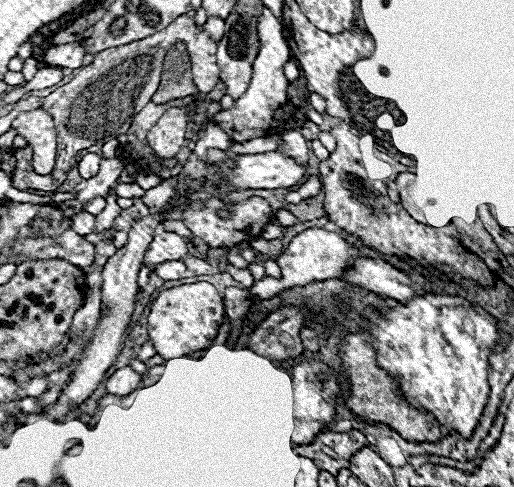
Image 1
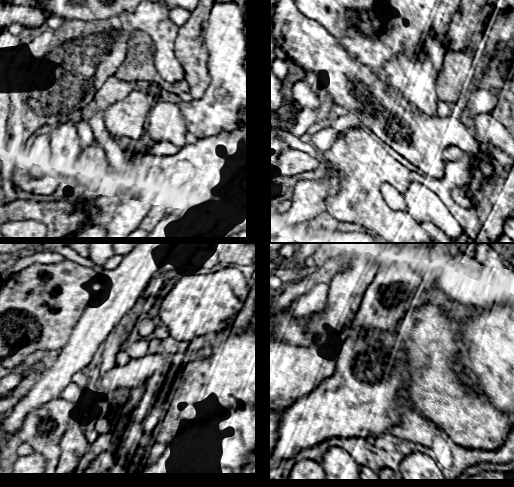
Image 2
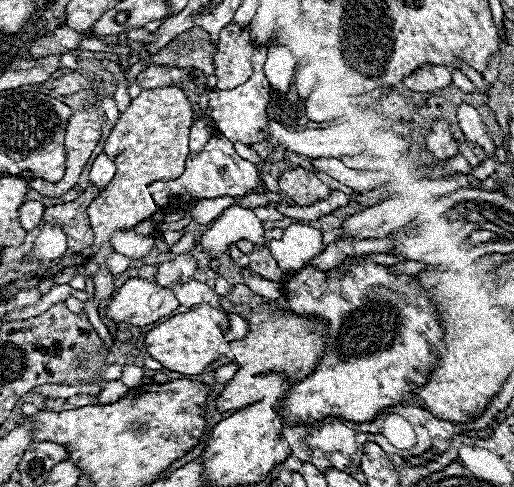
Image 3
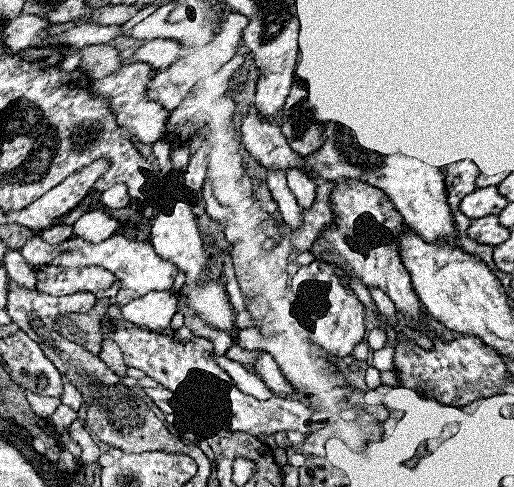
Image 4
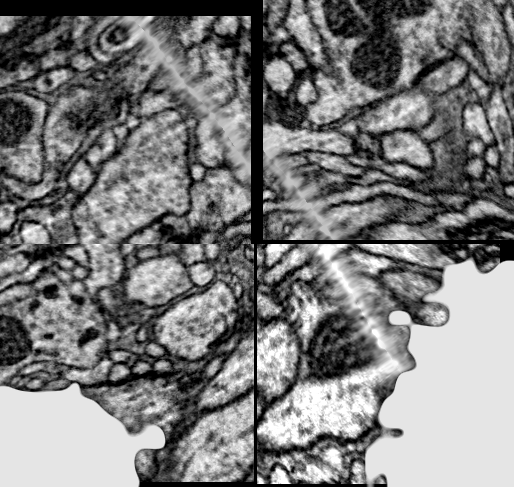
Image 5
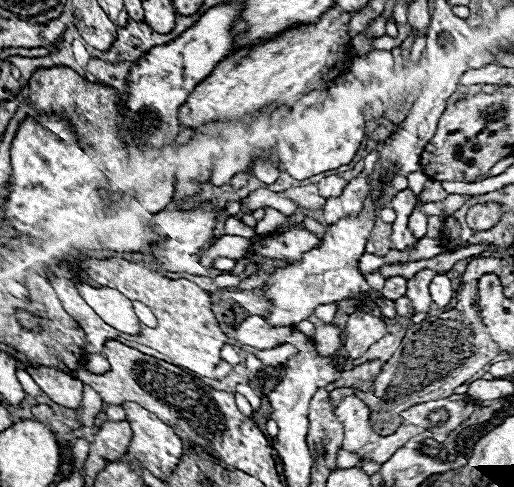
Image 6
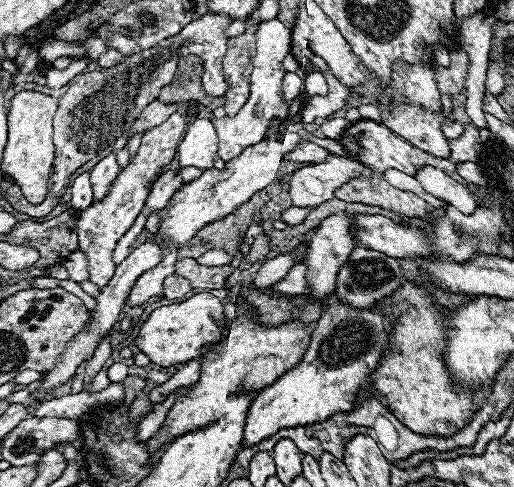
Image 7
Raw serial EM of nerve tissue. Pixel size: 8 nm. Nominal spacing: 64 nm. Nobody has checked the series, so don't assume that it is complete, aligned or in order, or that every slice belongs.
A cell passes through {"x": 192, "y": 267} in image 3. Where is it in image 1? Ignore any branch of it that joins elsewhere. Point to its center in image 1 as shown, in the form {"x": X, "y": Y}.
{"x": 177, "y": 270}

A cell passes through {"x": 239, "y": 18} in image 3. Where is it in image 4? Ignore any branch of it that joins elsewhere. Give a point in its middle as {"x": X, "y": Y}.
{"x": 18, "y": 269}

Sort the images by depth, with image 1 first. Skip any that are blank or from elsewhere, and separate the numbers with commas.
1, 6, 2, 7, 4, 5, 3

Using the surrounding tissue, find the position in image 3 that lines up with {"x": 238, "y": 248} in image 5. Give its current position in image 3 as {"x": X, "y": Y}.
{"x": 224, "y": 246}

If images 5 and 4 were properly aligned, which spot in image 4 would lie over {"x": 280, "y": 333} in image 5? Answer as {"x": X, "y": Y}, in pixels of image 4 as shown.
{"x": 335, "y": 193}

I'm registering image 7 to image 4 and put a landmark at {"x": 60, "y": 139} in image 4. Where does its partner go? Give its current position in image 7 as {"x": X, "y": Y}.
{"x": 377, "y": 41}

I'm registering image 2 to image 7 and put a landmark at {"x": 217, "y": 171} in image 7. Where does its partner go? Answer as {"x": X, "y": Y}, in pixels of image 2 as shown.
{"x": 193, "y": 150}

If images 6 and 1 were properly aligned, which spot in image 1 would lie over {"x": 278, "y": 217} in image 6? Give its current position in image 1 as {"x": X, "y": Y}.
{"x": 228, "y": 249}

